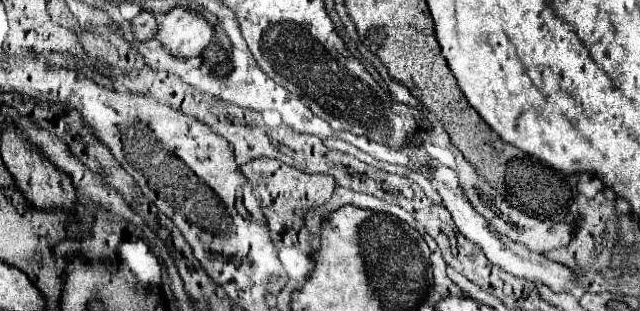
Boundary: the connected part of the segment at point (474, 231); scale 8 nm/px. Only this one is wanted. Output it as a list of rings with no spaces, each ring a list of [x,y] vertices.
[[[432,160],[432,162],[430,162],[430,168],[432,168],[432,172],[434,172],[434,182],[432,182],[432,184],[434,184],[434,188],[440,192],[442,202],[444,202],[444,206],[450,210],[450,214],[452,214],[458,230],[460,230],[468,240],[476,242],[476,244],[484,250],[486,258],[488,258],[492,264],[500,266],[502,270],[506,270],[506,272],[510,272],[510,274],[514,274],[514,276],[522,276],[522,278],[526,278],[526,280],[530,280],[530,282],[542,282],[542,284],[550,286],[550,290],[554,290],[554,292],[578,292],[578,284],[574,282],[574,274],[572,274],[570,270],[564,270],[564,266],[558,266],[556,262],[548,260],[548,258],[542,256],[542,254],[534,254],[534,252],[530,252],[526,246],[522,246],[520,242],[514,242],[514,240],[506,238],[504,234],[492,230],[490,224],[486,222],[486,218],[484,218],[482,214],[478,214],[476,208],[470,204],[470,200],[464,196],[464,192],[462,192],[462,188],[460,188],[460,182],[458,182],[458,174],[456,174],[452,168],[440,164],[438,160]]]

